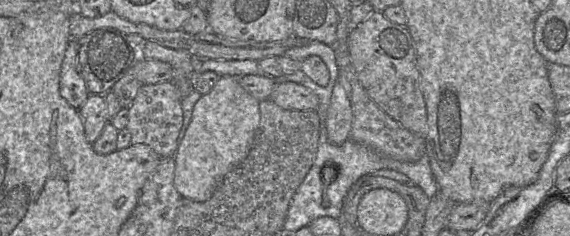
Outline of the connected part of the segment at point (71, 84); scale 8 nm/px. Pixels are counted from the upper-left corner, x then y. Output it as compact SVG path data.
M71 38L66 47L60 72L60 94L76 109L80 109L90 95L78 71L78 53L78 40Z

